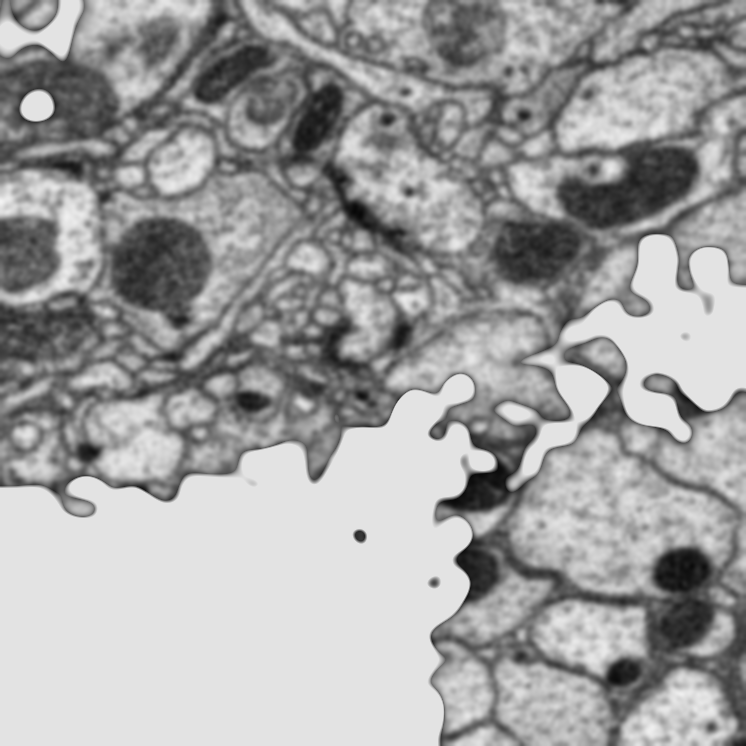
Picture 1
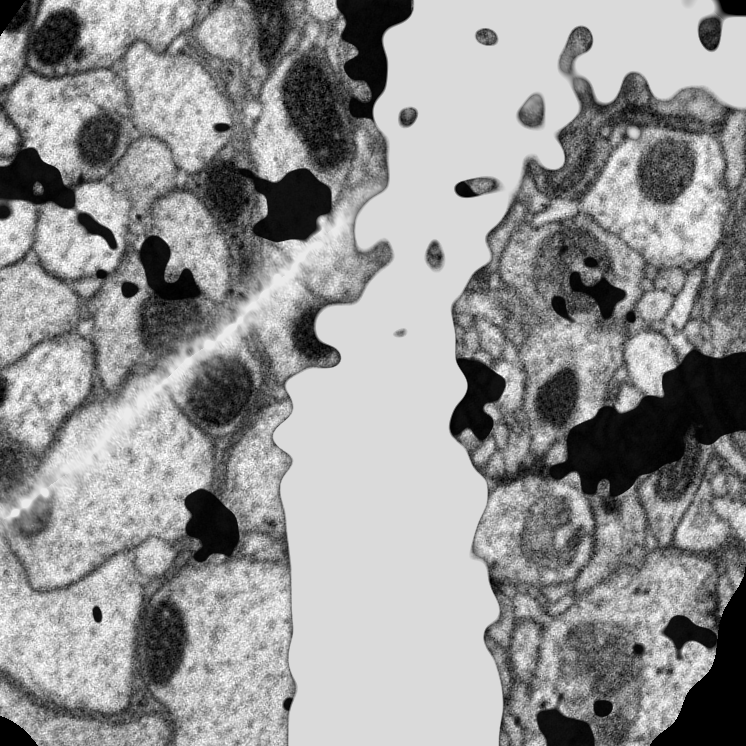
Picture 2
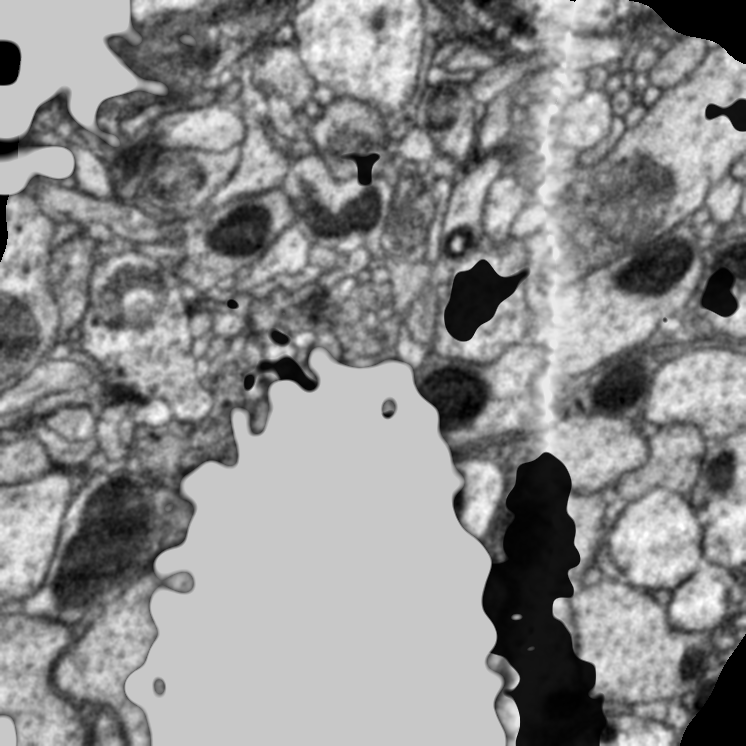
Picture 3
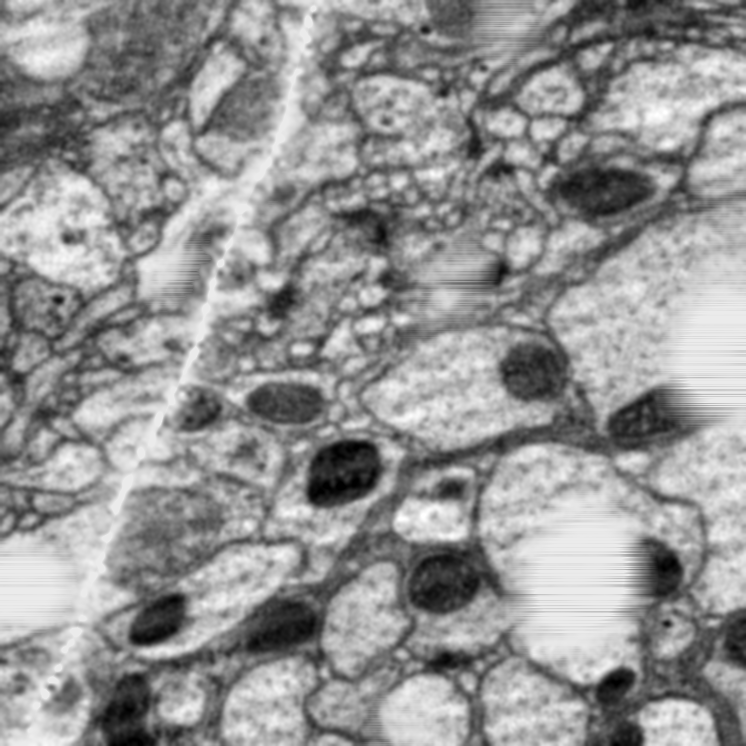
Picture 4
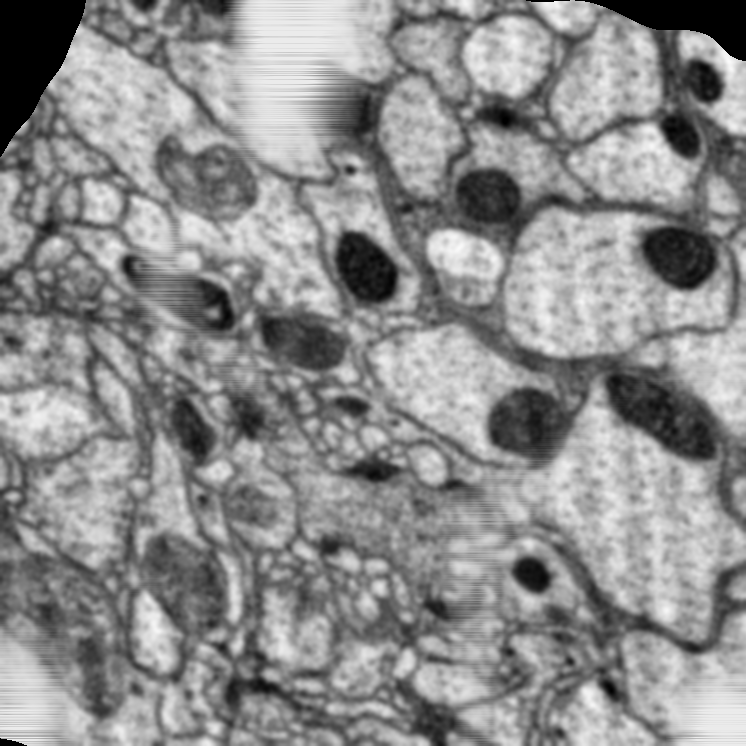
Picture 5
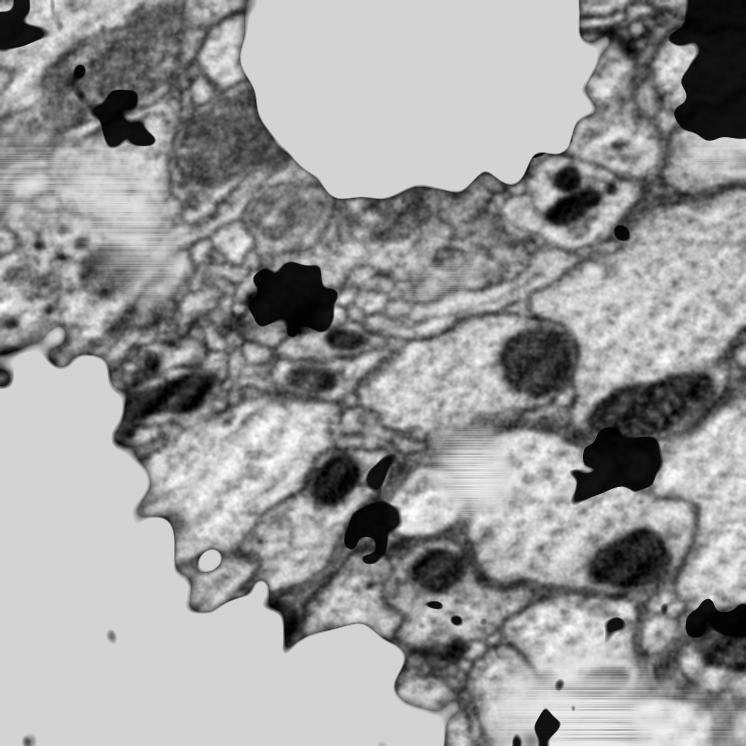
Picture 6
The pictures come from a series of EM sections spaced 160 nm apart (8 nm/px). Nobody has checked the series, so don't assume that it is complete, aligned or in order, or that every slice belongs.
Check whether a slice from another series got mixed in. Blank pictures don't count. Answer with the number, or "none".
none

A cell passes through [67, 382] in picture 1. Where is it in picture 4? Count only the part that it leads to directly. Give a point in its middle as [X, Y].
[208, 191]

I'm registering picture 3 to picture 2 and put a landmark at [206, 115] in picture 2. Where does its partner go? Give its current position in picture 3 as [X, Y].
[680, 375]

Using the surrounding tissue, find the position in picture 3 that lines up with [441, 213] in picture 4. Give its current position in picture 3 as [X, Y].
[187, 389]

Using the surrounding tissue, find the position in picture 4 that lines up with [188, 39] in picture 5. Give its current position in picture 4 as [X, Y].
[107, 662]

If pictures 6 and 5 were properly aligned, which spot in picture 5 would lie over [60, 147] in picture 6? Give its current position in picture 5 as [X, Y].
[16, 517]

